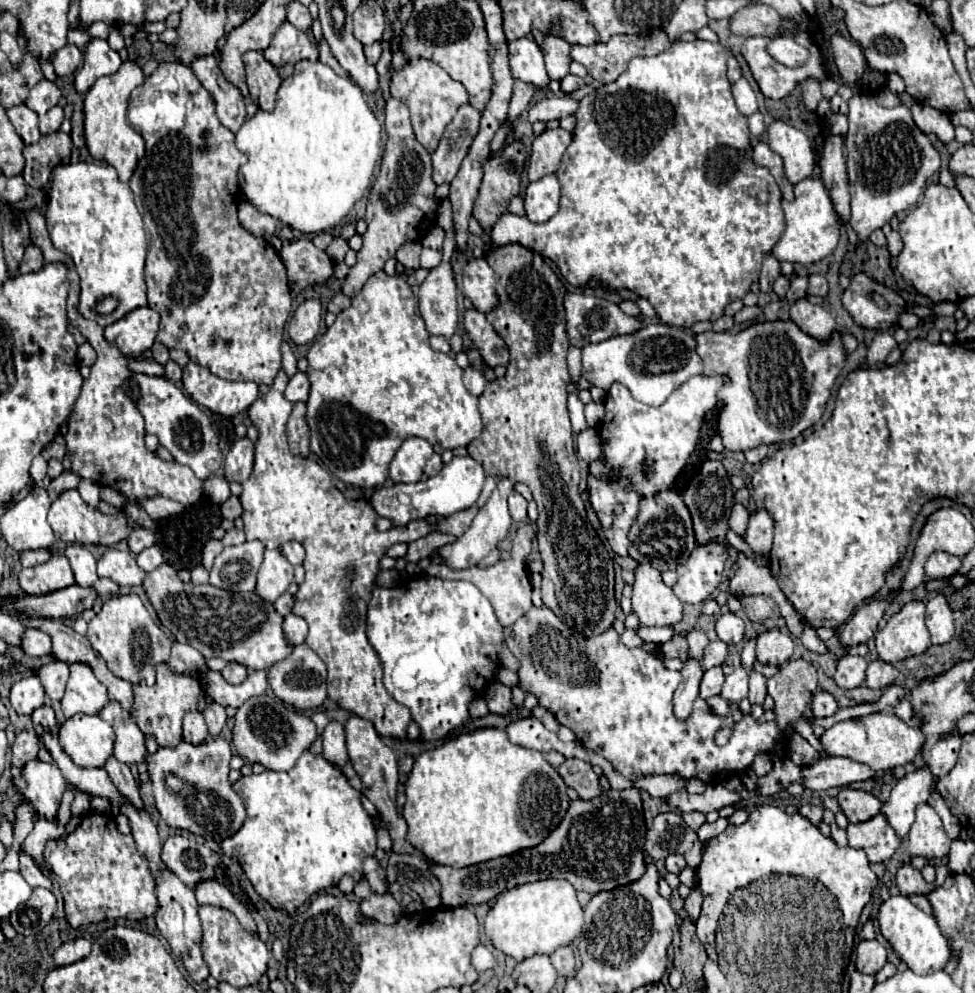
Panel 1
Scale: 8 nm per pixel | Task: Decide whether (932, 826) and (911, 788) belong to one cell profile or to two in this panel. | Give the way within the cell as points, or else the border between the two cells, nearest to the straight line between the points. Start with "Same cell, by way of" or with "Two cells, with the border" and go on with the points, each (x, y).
Two cells, with the border (905, 841), (907, 836), (909, 835), (911, 826), (914, 824), (914, 821), (916, 820), (916, 809), (922, 803), (927, 802)

